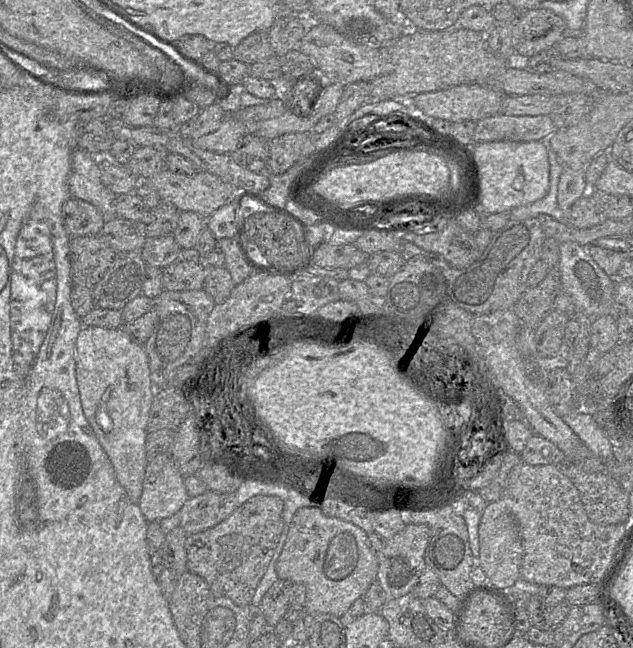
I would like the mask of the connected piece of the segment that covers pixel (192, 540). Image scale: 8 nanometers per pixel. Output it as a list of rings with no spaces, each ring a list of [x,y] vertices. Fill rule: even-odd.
[[[257,495],[216,526],[187,535],[187,570],[204,579],[215,595],[229,598],[240,607],[248,607],[279,542],[283,508],[284,502],[279,497]]]

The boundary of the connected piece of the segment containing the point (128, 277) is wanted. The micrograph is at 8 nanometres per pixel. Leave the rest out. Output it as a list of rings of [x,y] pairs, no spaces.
[[[140,251],[116,254],[109,270],[91,290],[95,309],[121,311],[142,294],[145,269]]]

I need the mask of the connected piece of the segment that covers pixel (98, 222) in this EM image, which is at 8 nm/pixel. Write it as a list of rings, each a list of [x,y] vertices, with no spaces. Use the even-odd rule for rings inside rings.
[[[68,198],[62,207],[62,220],[68,235],[99,235],[105,219],[96,207],[76,198]]]

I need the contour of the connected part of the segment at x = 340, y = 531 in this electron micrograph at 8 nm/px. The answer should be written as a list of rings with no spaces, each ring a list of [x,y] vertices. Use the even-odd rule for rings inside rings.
[[[302,507],[296,511],[276,563],[276,574],[280,581],[288,584],[302,584],[306,588],[304,607],[307,614],[342,617],[376,581],[377,573],[378,556],[372,550],[368,534],[363,529],[337,517],[328,517],[318,507]]]

